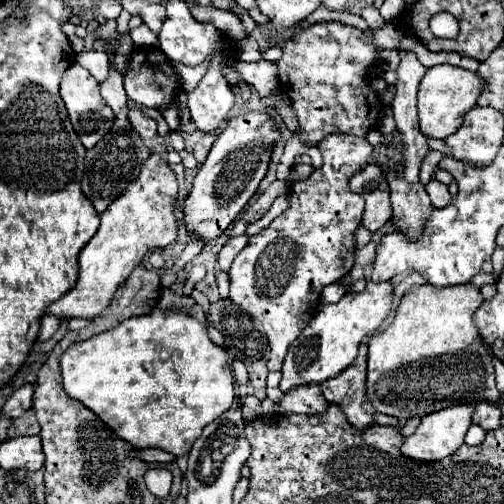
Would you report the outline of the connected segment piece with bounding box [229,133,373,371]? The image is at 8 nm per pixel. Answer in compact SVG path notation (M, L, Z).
M333 133L321 141L323 167L313 171L309 179L295 183L289 191L291 207L277 217L265 231L251 235L249 243L243 251L233 259L229 267L231 289L229 299L259 319L265 327L269 339L269 371L281 371L283 357L289 345L301 335L301 331L311 323L321 299L321 291L325 285L341 281L355 263L355 229L361 225L363 217L363 197L349 191L349 179L363 165L369 163L373 147L363 137Z

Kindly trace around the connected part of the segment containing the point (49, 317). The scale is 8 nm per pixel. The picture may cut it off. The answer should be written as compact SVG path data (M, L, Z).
M45 313L43 315L43 321L41 321L41 333L39 333L39 341L45 341L45 339L49 339L55 331L57 331L57 327L61 325L61 317L59 315L53 315L53 313Z

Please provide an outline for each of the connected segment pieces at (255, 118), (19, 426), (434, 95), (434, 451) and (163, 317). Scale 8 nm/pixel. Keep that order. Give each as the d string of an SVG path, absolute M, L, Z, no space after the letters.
M249 111L229 119L225 131L217 137L205 163L201 165L183 203L183 221L193 235L213 241L227 229L227 225L243 211L267 175L271 151L279 141L279 123L269 113Z
M33 409L23 413L23 417L13 419L11 429L9 429L9 437L19 437L19 435L39 435L39 423L37 423Z
M451 65L429 67L419 83L419 93L417 93L421 133L433 139L447 139L449 135L453 135L461 127L463 115L475 107L481 91L483 91L483 79L473 71Z
M453 405L453 407L441 409L437 413L425 415L421 419L421 425L417 427L417 431L403 441L405 443L401 447L403 457L409 457L409 459L419 461L419 463L435 463L435 461L441 461L441 459L449 457L451 453L455 453L465 441L465 433L471 425L473 409L475 409L475 405Z
M153 309L149 315L131 317L111 331L71 345L61 357L61 377L65 393L95 411L117 437L133 447L157 447L175 457L187 455L203 427L225 413L235 399L229 355L209 339L203 323L181 311Z

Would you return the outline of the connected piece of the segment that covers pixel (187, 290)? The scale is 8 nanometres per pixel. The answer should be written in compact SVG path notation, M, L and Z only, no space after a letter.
M193 266L184 284L183 294L185 296L190 296L191 291L193 290L195 284L204 279L205 276L206 276L206 271L204 270L204 268L199 266Z

